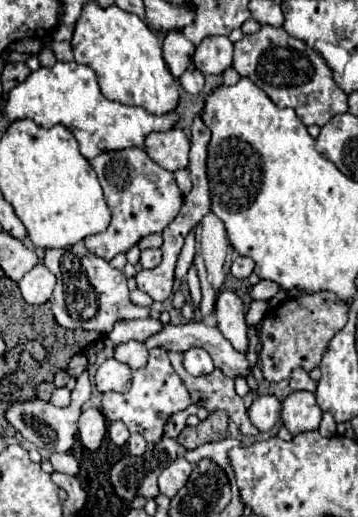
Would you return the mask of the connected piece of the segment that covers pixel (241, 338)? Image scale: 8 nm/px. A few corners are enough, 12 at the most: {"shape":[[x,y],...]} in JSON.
{"shape":[[233,290],[217,298],[217,328],[247,354],[243,302]]}

